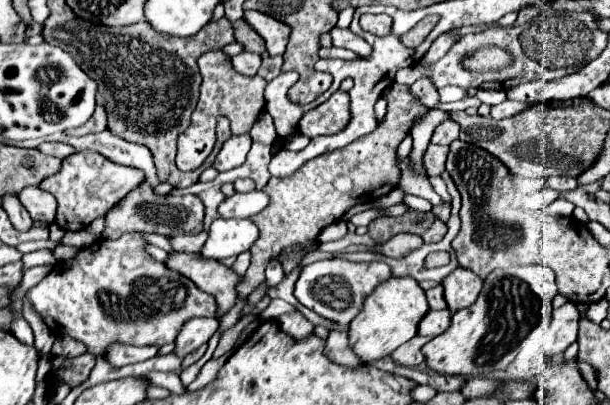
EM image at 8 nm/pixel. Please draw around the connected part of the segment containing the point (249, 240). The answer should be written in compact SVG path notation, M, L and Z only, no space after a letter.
M215 219L211 223L209 239L205 241L201 249L201 255L205 255L207 259L217 259L217 261L225 257L233 257L243 251L249 251L249 247L255 243L257 237L259 237L259 229L249 219Z

